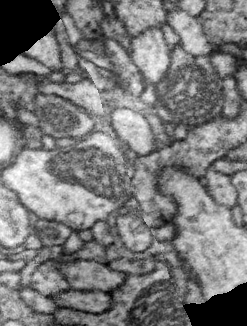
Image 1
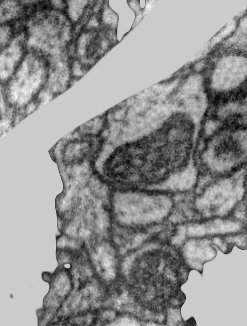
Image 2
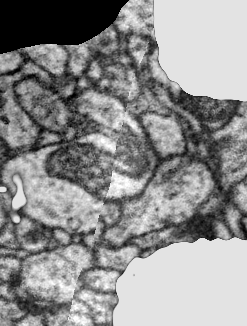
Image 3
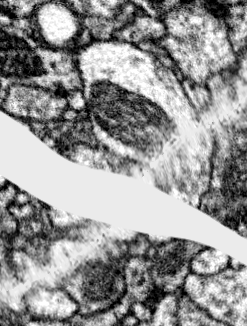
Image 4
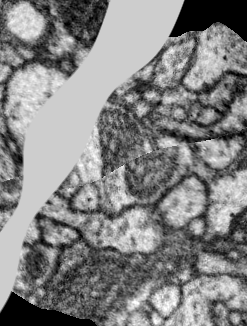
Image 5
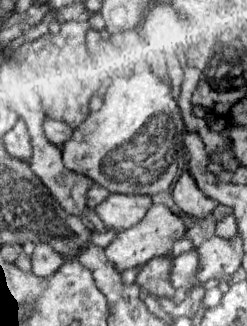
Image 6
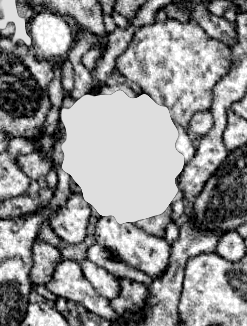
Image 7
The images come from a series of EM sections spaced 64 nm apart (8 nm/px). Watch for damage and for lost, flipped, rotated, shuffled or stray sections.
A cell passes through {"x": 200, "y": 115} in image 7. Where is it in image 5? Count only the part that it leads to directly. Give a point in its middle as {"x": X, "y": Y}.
{"x": 88, "y": 198}

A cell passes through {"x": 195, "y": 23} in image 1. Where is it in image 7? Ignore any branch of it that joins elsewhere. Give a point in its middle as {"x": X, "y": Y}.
{"x": 103, "y": 282}

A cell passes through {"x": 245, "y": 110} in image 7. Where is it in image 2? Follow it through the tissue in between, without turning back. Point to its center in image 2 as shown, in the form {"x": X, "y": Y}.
{"x": 8, "y": 62}

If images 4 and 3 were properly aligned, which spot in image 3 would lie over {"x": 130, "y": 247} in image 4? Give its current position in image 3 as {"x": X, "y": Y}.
{"x": 196, "y": 145}

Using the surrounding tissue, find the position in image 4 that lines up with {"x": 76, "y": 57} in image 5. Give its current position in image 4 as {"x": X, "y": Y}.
{"x": 64, "y": 74}

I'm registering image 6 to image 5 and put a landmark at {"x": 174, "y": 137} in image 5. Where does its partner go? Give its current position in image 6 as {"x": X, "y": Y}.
{"x": 196, "y": 176}

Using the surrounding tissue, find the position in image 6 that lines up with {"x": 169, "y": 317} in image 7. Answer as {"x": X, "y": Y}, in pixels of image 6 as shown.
{"x": 116, "y": 320}

